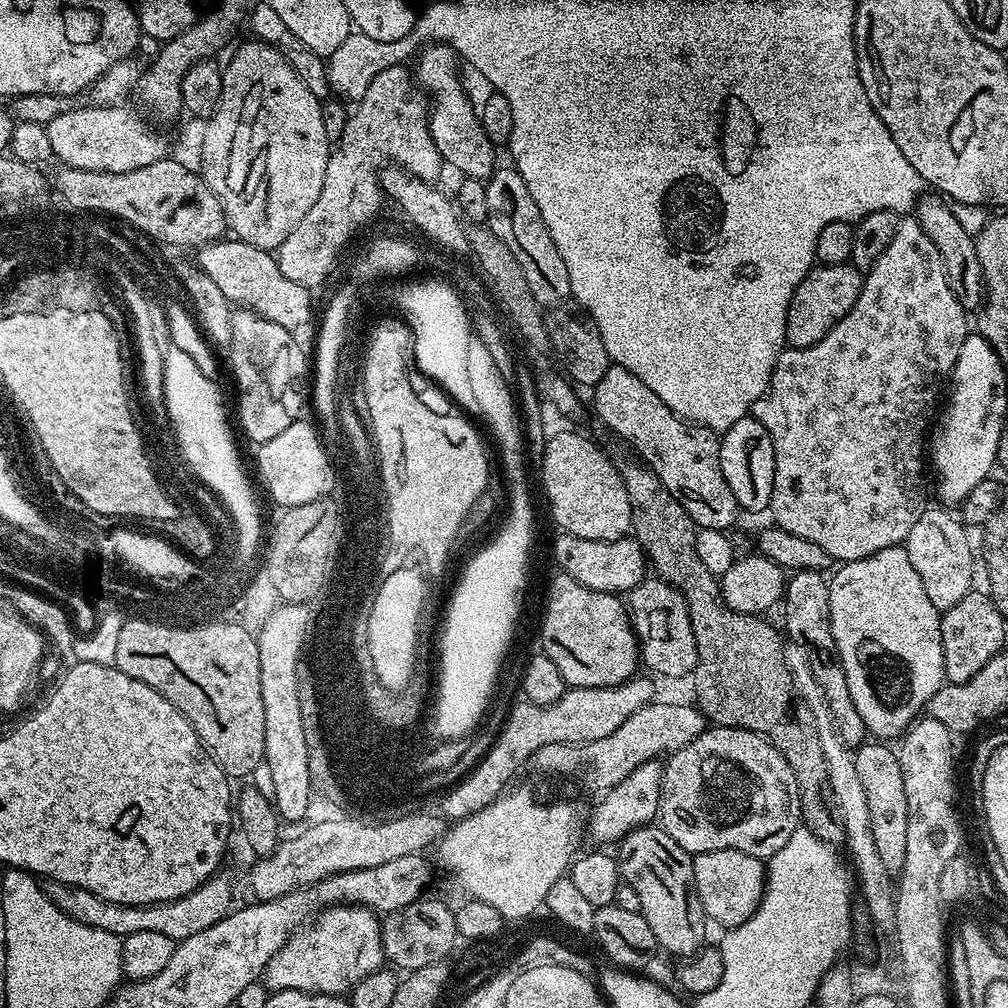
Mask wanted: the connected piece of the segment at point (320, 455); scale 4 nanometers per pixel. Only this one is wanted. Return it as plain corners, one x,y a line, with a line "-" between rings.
297,418
293,424
286,426
286,430
282,430
282,434
274,434
274,438
259,445
255,451
260,480
265,490
272,495
273,502
280,504
281,509
314,502
333,488
334,478
328,452
315,426
307,424
304,418

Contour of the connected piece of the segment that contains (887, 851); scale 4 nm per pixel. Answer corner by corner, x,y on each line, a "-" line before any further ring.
865,742
855,749
854,766
865,791
866,807
870,810
870,831
874,833
874,846
882,857
882,866
890,874
899,873
906,858
906,786
902,786
902,766
899,755
884,742

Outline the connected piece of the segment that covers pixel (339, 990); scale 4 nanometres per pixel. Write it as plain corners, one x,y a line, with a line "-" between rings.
334,904
317,911
315,916
311,922
297,928
290,939
284,943
282,950
278,950
274,958
270,958
270,962
264,967
262,980
269,989
277,992
302,990
338,996
351,993
352,987
362,978
366,978
366,974
385,967
382,920
372,909
364,907
363,904

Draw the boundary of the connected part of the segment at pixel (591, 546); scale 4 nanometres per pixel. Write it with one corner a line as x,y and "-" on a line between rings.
561,531
552,544
556,564
563,575
574,578
582,586
599,592
627,594
646,576
646,557
635,538
623,540
591,540
578,538
574,534

